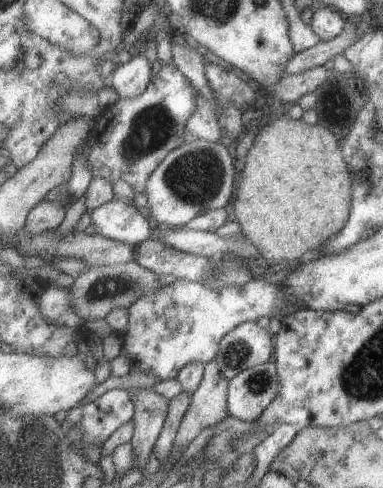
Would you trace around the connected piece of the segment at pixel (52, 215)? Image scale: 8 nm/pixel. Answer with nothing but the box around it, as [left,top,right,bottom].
[27,199,68,234]

